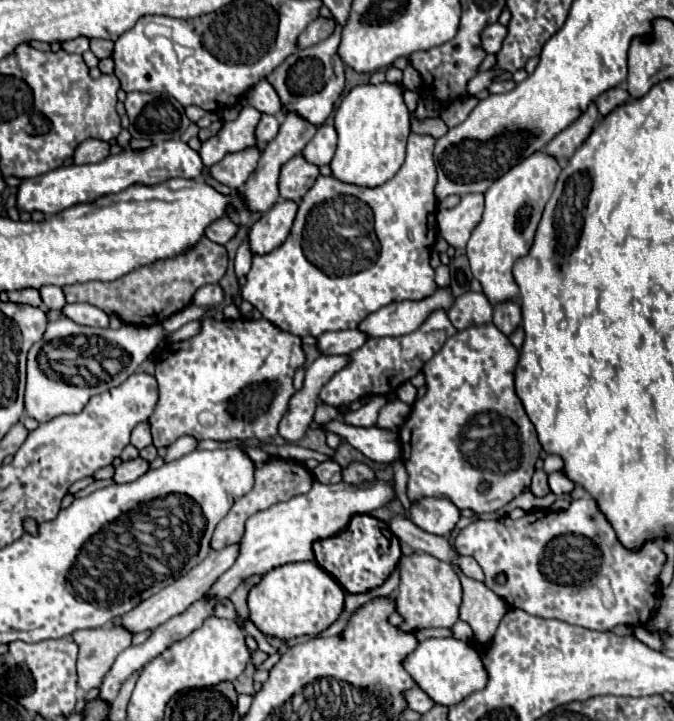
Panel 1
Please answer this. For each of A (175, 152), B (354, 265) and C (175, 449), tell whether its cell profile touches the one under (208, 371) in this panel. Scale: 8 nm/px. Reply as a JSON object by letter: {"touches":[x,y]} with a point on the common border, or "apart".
{"A":"apart","B":{"touches":[280,328]},"C":{"touches":[182,436]}}

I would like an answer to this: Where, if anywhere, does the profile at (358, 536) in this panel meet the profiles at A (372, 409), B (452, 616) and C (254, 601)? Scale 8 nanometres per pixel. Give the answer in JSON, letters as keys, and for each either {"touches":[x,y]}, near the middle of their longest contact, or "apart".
{"A":"apart","B":{"touches":[399,560]},"C":{"touches":[330,575]}}

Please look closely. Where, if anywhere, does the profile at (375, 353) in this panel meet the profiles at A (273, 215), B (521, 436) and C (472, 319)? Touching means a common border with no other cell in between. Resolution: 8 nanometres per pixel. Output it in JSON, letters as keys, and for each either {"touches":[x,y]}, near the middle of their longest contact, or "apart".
{"A":"apart","B":{"touches":[437,351]},"C":{"touches":[451,321]}}

